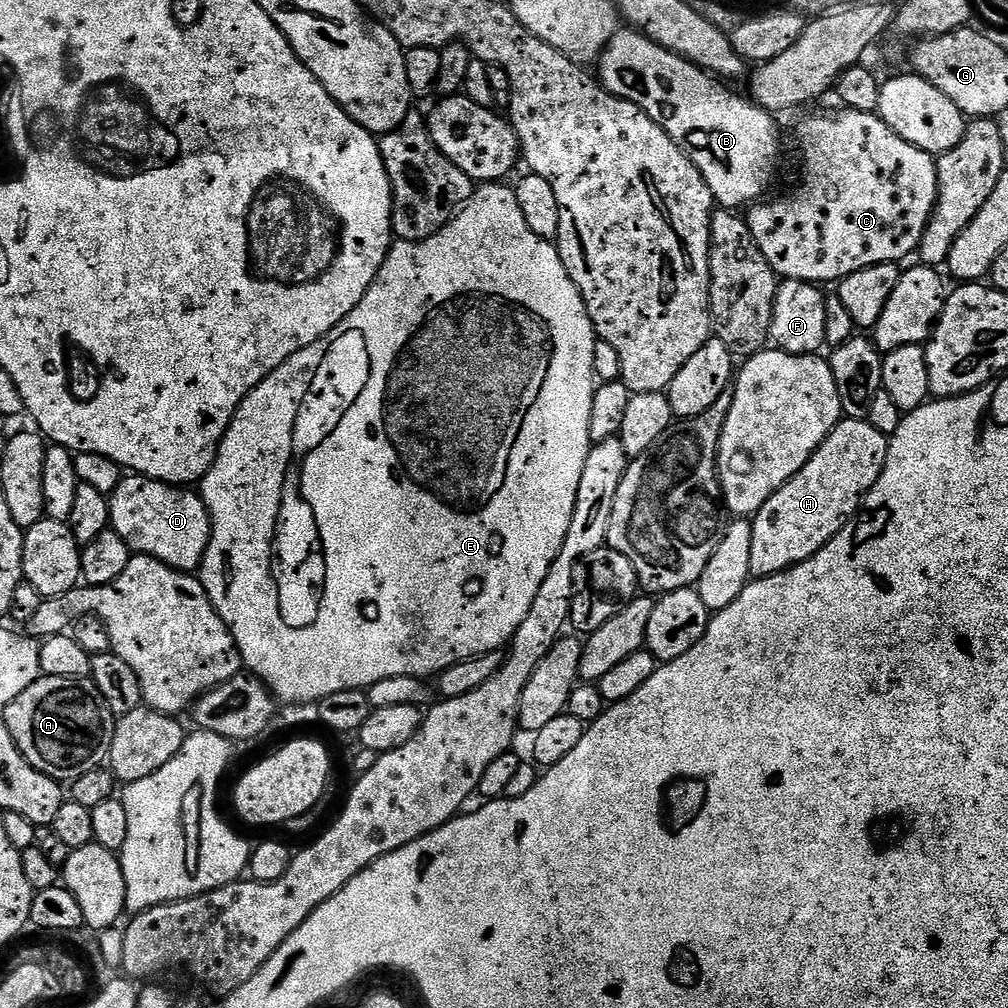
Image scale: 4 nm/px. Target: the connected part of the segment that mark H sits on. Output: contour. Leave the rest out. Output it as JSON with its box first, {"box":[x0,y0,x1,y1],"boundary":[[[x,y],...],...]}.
{"box":[751,419,889,576],"boundary":[[[841,419],[818,450],[751,517],[752,576],[773,576],[806,562],[831,542],[859,513],[864,496],[886,466],[889,437],[878,434],[867,420]]]}

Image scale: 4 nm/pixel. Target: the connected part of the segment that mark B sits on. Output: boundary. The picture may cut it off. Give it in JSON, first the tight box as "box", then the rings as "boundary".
{"box":[598,30,780,210],"boundary":[[[618,30],[610,38],[608,44],[603,45],[601,54],[598,56],[598,64],[600,60],[600,72],[598,71],[598,79],[604,88],[610,94],[614,94],[623,100],[634,102],[634,106],[641,108],[644,113],[650,117],[654,122],[658,122],[658,126],[662,126],[662,130],[666,130],[666,134],[670,134],[670,138],[683,150],[690,158],[690,162],[694,162],[694,166],[698,166],[698,170],[702,174],[702,178],[706,182],[706,186],[710,186],[712,191],[713,201],[721,209],[724,210],[740,210],[745,206],[751,206],[765,195],[764,191],[772,184],[772,179],[776,176],[776,163],[780,160],[780,132],[776,129],[777,117],[773,113],[767,112],[766,109],[761,108],[759,104],[753,102],[751,99],[745,98],[743,100],[740,96],[735,96],[732,92],[727,92],[723,88],[725,85],[719,79],[713,78],[709,73],[705,72],[703,68],[697,68],[695,64],[685,60],[682,56],[677,56],[668,48],[663,48],[660,44],[656,44],[649,36],[644,35],[643,32],[635,30]]]}

